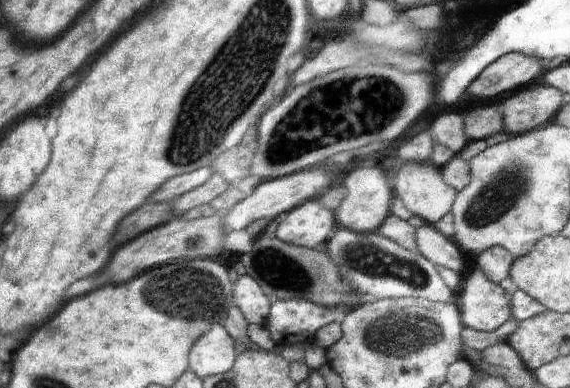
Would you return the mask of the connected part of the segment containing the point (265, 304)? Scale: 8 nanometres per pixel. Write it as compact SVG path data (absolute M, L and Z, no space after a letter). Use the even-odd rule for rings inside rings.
M247 274L241 275L235 283L235 306L243 312L247 324L264 325L273 300L265 296L261 287Z

